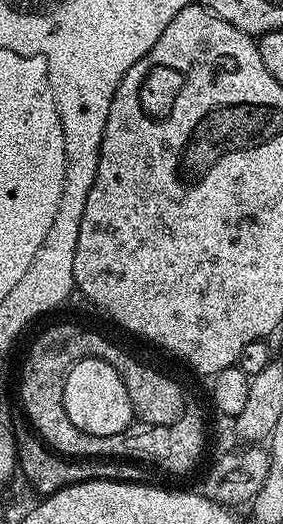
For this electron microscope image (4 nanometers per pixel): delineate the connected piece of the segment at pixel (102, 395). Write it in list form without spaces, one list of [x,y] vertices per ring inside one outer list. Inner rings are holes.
[[[86,357],[71,368],[63,378],[63,402],[65,403],[65,415],[81,431],[85,431],[92,439],[106,439],[109,435],[117,435],[125,431],[133,423],[131,404],[129,403],[129,391],[123,376],[101,357]]]

